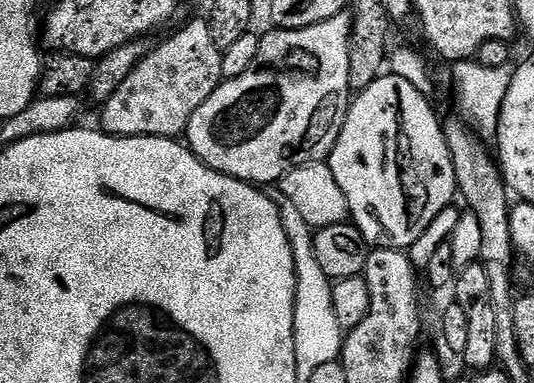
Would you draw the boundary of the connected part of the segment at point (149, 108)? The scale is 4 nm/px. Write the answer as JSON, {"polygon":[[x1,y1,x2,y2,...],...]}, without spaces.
{"polygon":[[206,20,191,21,184,29,177,30,168,41,163,41,160,45,156,44,147,54,147,58,131,72,129,79,125,79,125,83,121,83,121,87,117,87,115,94,102,106,102,132,109,133,113,137,170,137,172,139,186,134,197,107,201,107,201,103,205,103,205,99,209,99,209,95,213,95,213,91,224,80,223,50,214,41,214,35,213,29]]}

